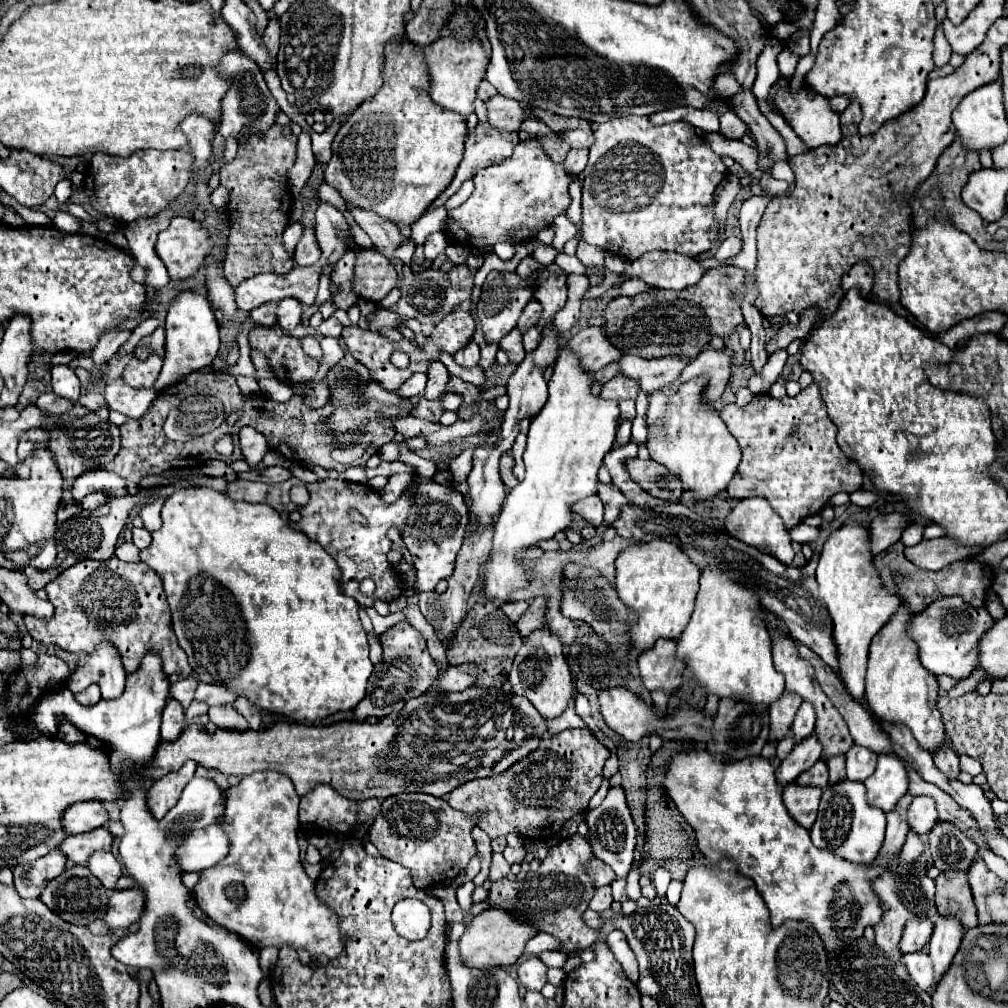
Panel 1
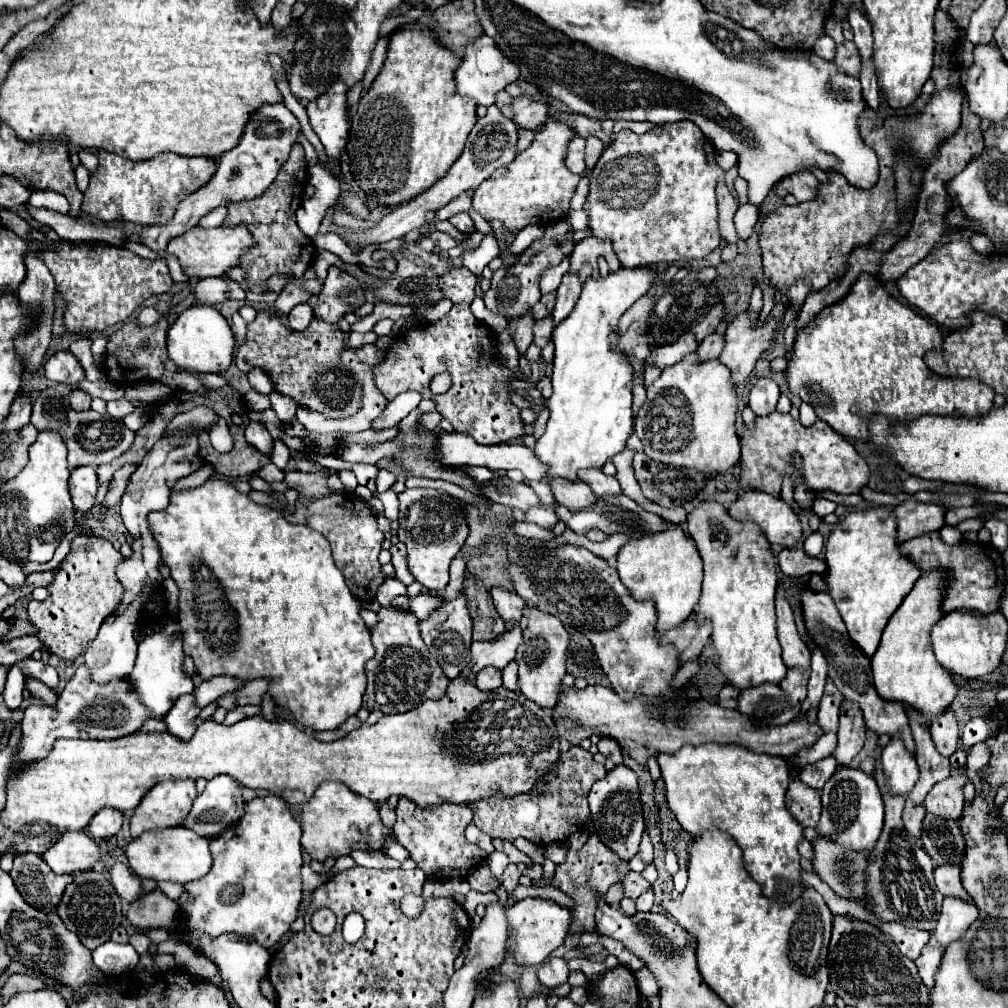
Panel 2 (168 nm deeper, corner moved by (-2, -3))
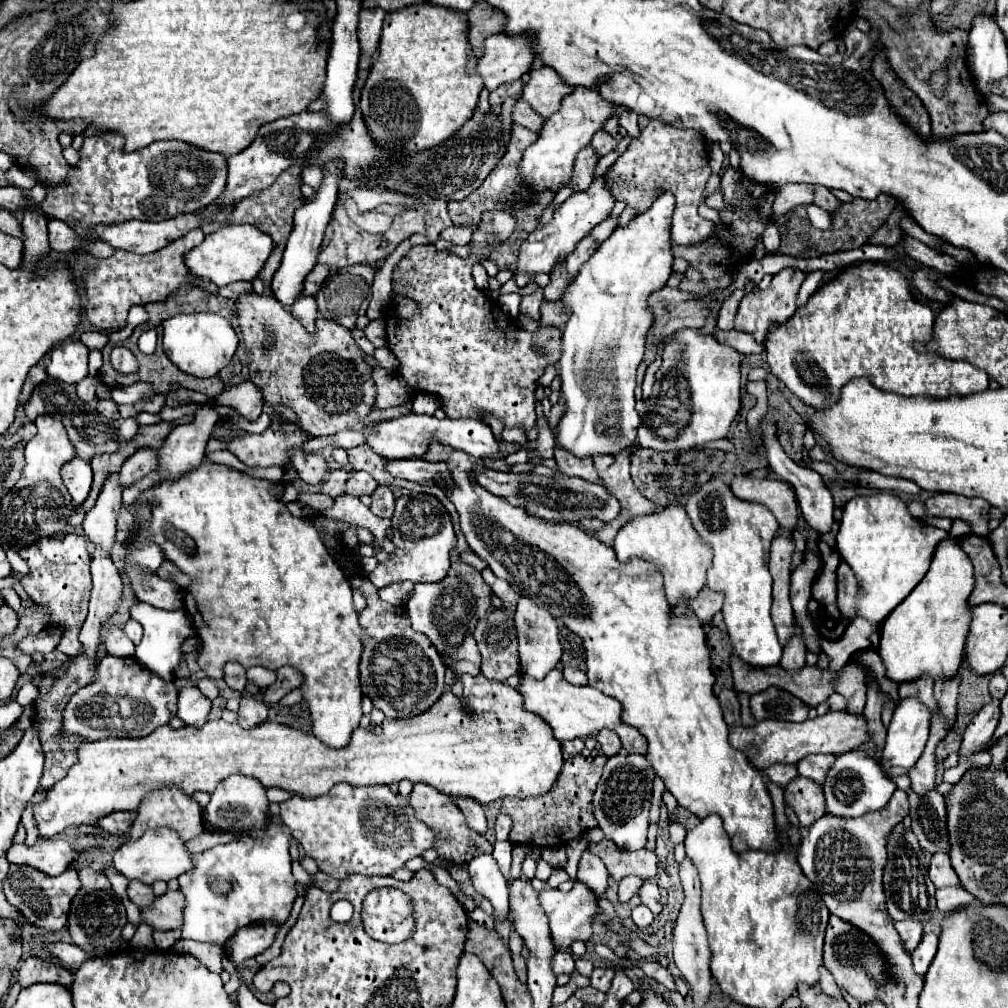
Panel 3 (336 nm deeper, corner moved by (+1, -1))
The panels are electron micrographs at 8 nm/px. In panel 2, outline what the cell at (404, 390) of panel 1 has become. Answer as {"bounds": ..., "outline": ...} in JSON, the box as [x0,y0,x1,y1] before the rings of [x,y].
{"bounds":[371,391,421,431],"outline":[[[405,391],[405,393],[397,395],[393,401],[387,403],[385,411],[377,417],[377,421],[371,425],[371,429],[381,431],[381,429],[399,425],[401,419],[405,419],[413,409],[417,409],[419,401],[421,401],[421,395],[417,395],[417,391]]]}

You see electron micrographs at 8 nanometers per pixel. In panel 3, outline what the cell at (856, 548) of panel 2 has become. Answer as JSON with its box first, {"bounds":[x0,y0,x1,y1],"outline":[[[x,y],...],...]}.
{"bounds":[836,493,950,625],"outline":[[[888,493],[858,495],[852,501],[848,501],[844,507],[840,529],[836,533],[836,551],[840,559],[850,565],[858,581],[858,595],[854,605],[856,617],[866,619],[872,625],[880,625],[894,611],[894,607],[898,607],[900,601],[906,599],[906,595],[922,581],[922,577],[930,567],[936,545],[948,535],[950,533],[944,529],[938,529],[932,525],[918,525],[918,519],[914,519],[908,513],[906,503],[896,495],[888,495]]]}

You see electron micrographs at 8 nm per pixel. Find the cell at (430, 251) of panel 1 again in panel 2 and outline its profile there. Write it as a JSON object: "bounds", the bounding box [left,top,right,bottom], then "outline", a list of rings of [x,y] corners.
{"bounds":[429,231,457,251],"outline":[[[435,231],[435,233],[431,233],[429,237],[435,241],[437,249],[441,249],[441,251],[449,251],[449,249],[453,249],[453,247],[457,245],[455,237],[451,237],[451,235],[447,235],[447,233],[439,233],[439,231]]]}

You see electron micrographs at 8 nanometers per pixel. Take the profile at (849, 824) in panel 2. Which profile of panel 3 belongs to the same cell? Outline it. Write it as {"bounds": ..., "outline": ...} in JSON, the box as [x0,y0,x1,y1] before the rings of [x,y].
{"bounds":[822,751,896,819],"outline":[[[848,751],[844,755],[838,755],[834,765],[830,767],[826,781],[822,785],[824,797],[826,797],[826,813],[836,815],[842,819],[860,817],[866,813],[874,813],[884,809],[884,805],[890,801],[896,785],[894,781],[886,779],[878,761],[862,751]]]}

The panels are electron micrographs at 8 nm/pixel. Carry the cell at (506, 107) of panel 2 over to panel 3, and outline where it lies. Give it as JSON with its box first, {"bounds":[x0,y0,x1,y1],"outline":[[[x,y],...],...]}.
{"bounds":[512,99,544,133],"outline":[[[518,99],[514,103],[512,121],[518,123],[518,125],[522,125],[522,127],[528,127],[528,129],[532,129],[536,133],[538,133],[538,129],[542,129],[542,123],[544,123],[544,119],[536,117],[536,113],[530,109],[530,105],[526,105],[522,99]]]}

